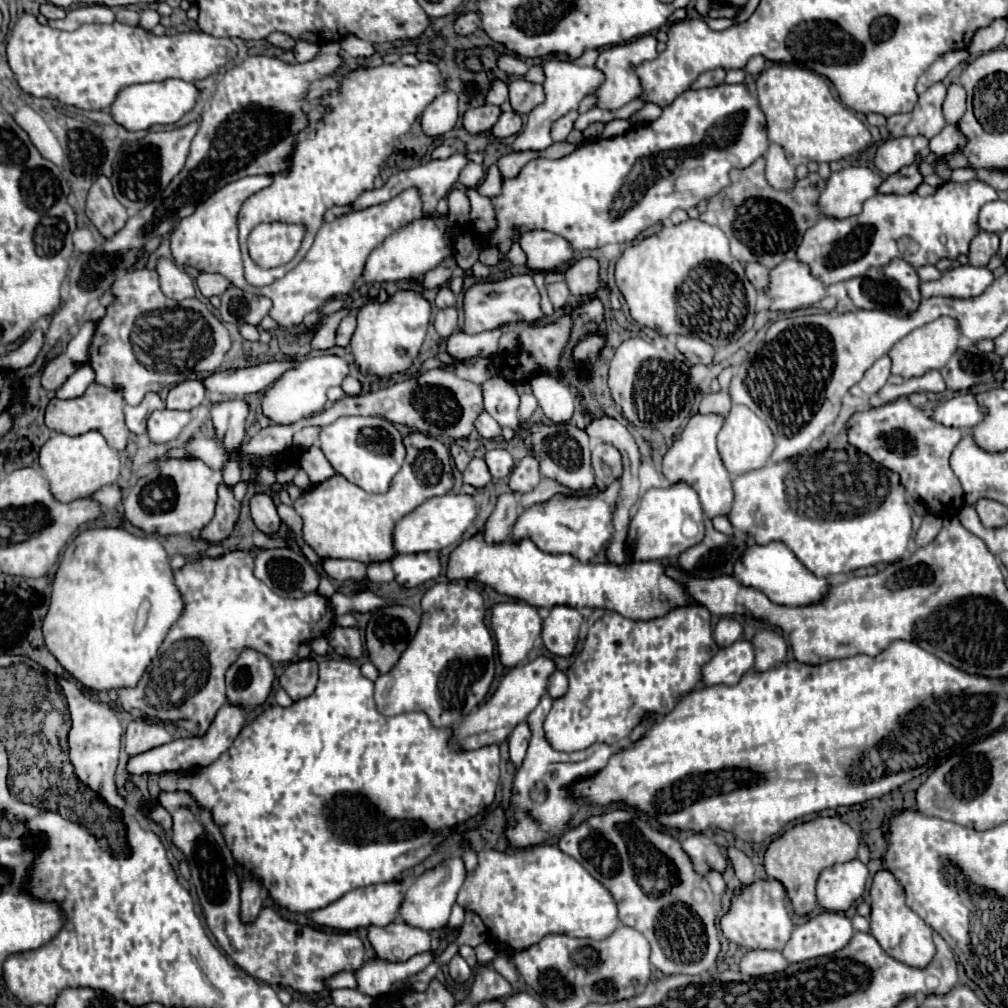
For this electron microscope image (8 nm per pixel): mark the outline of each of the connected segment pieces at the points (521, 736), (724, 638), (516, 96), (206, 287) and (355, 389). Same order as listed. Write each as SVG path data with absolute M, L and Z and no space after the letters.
M520 722L520 724L512 730L512 734L510 734L510 738L508 738L508 744L510 744L510 760L514 762L516 768L522 764L522 760L524 760L524 756L526 756L530 736L532 736L532 732L530 732L528 722Z
M722 618L714 628L714 638L720 648L734 644L742 636L742 622L736 618Z
M526 80L510 82L510 104L516 114L526 116L542 102L544 102L544 90L540 84L532 84Z
M200 274L196 284L198 284L200 292L202 292L206 298L220 296L220 294L224 294L224 292L232 286L232 282L230 282L226 276L222 276L222 274Z
M346 376L346 380L342 382L342 390L348 394L348 396L356 396L362 392L362 384L358 378L354 376Z

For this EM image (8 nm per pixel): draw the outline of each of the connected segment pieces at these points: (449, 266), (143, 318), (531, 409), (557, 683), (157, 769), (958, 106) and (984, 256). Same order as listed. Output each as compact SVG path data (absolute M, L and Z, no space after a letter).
M452 256L444 258L436 268L432 268L432 272L424 276L424 288L436 288L436 286L448 284L454 268L456 268L456 260Z
M134 268L120 276L112 294L116 302L108 306L106 316L96 324L96 334L90 346L90 366L96 370L96 382L112 390L120 390L126 404L140 404L148 392L160 392L164 386L180 384L204 372L216 372L230 350L230 336L224 324L196 298L176 302L168 298L158 284L158 272L148 268Z
M522 394L520 398L522 398L522 402L520 402L520 416L522 416L522 420L528 420L528 418L536 412L538 402L536 402L536 398L530 396L530 394Z
M560 670L554 672L549 678L548 686L548 693L554 700L560 698L560 696L564 696L566 690L568 690L568 678L566 678L566 674L560 672Z
M226 704L218 710L216 718L212 720L208 732L204 736L196 736L196 738L186 738L186 740L172 740L170 744L164 744L160 748L152 748L144 754L132 756L128 760L126 770L130 774L164 774L164 772L188 772L188 768L204 768L208 764L212 764L212 760L216 760L222 752L226 752L230 748L230 744L234 742L234 738L240 734L242 726L244 726L244 718L246 718L246 710L240 706L232 706Z
M960 84L948 86L948 96L942 104L942 110L948 124L956 124L962 118L962 114L966 112L966 92Z
M980 230L978 236L970 242L970 264L972 266L986 266L990 262L990 258L998 252L998 234L990 234Z

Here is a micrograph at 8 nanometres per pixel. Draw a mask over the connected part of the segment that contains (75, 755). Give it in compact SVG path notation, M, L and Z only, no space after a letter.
M58 678L58 684L64 690L70 718L72 718L68 744L70 745L70 762L74 764L74 772L108 805L121 811L126 808L126 800L118 794L116 768L118 768L118 758L120 758L120 748L122 748L122 726L110 706L90 700L88 696L82 694L82 690L74 682L66 678Z

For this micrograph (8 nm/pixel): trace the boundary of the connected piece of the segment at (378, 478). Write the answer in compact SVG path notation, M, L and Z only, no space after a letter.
M346 416L320 432L320 444L324 456L330 460L334 470L348 482L360 486L366 492L388 492L392 478L404 464L404 442L402 432L386 418L364 418Z

